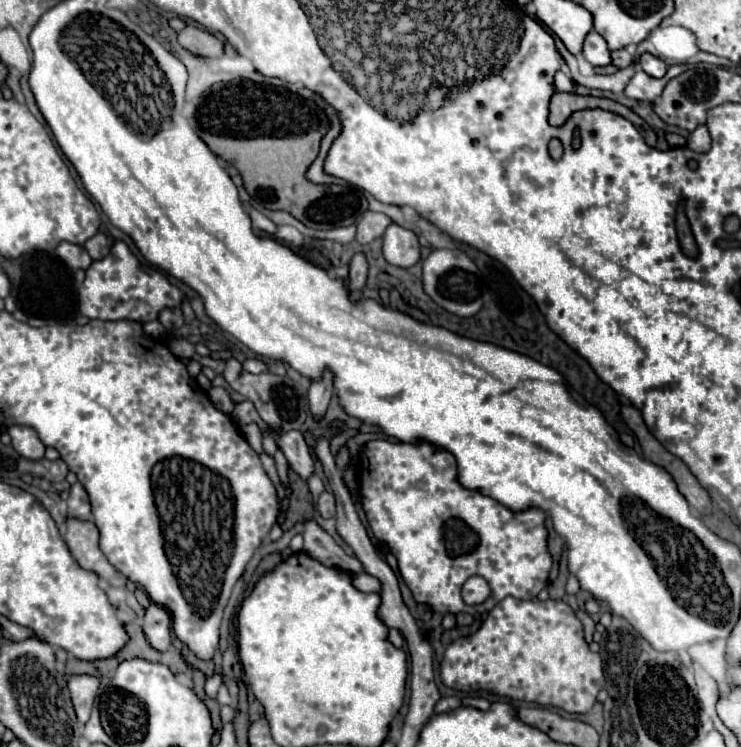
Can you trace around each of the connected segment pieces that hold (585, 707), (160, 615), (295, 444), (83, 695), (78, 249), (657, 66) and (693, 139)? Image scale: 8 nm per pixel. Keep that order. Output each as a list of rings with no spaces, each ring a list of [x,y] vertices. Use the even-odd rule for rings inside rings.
[[[512,596],[500,600],[484,620],[484,624],[472,634],[454,640],[440,662],[440,678],[448,688],[460,692],[492,692],[508,700],[534,702],[544,708],[560,708],[570,714],[588,714],[598,692],[604,688],[604,668],[600,654],[590,652],[582,624],[574,610],[562,600],[516,600]]]
[[[150,604],[144,616],[144,634],[152,648],[164,652],[170,648],[170,614],[158,606]]]
[[[292,430],[292,432],[282,434],[282,436],[274,434],[274,438],[276,438],[278,446],[284,450],[284,456],[286,456],[290,468],[302,480],[308,480],[314,474],[314,458],[312,458],[312,452],[310,452],[308,444],[302,438],[302,432]]]
[[[72,676],[68,680],[68,688],[70,688],[70,696],[72,696],[72,704],[78,716],[78,722],[86,724],[92,712],[92,702],[96,698],[96,690],[98,690],[98,678],[94,676]]]
[[[60,242],[58,248],[56,248],[56,256],[62,258],[70,268],[86,270],[90,266],[90,262],[92,262],[88,252],[82,246],[72,244],[72,242]]]
[[[648,52],[640,56],[640,66],[642,66],[642,70],[644,70],[646,74],[656,76],[656,78],[664,76],[664,74],[666,74],[666,68],[668,68],[660,58],[656,58],[656,56],[648,54]]]
[[[698,126],[690,136],[688,136],[688,148],[694,152],[708,152],[712,146],[712,138],[706,126]]]

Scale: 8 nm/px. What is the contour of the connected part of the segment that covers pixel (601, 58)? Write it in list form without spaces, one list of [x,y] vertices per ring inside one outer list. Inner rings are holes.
[[[592,30],[592,32],[586,36],[582,56],[584,56],[590,64],[594,64],[594,66],[608,66],[608,64],[612,64],[610,48],[608,48],[606,40],[604,40],[596,30]]]

